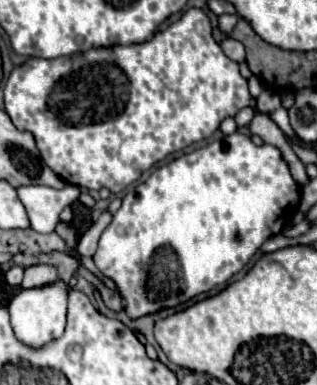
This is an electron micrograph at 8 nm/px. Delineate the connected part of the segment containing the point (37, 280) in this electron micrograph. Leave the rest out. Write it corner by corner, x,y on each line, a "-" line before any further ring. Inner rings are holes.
38,263
38,265
28,265
24,267
24,281
22,287
40,287
46,283
52,283
54,279
58,279
56,267
48,265
48,263

